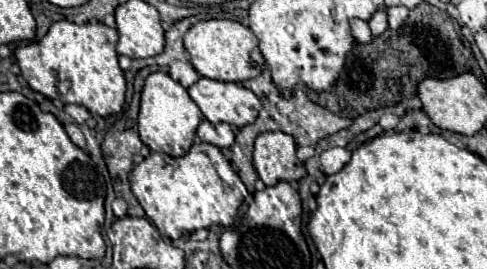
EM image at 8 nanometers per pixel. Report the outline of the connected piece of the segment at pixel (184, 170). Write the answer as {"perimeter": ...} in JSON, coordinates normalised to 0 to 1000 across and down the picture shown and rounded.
{"perimeter":[[[398,532],[374,584],[349,584],[312,561],[267,643],[271,717],[300,784],[300,807],[324,844],[324,859],[349,888],[366,888],[402,851],[431,836],[476,836],[497,762],[497,717],[489,703],[489,651],[456,561],[435,532]]]}

